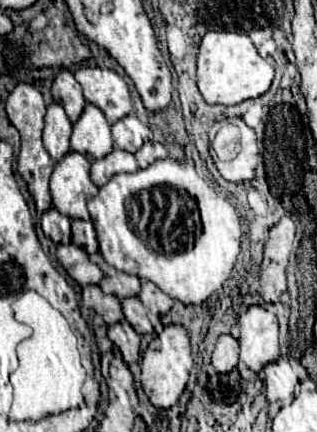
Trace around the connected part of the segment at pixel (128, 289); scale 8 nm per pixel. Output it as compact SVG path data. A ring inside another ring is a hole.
M99 253L93 255L93 261L95 261L95 263L101 267L101 271L103 271L103 281L101 281L99 285L101 285L101 289L103 289L105 293L113 293L113 295L119 297L119 299L133 297L133 295L139 293L141 285L139 285L139 279L137 279L135 275L121 273L121 271L117 271L115 267L107 265L107 263L99 257Z

